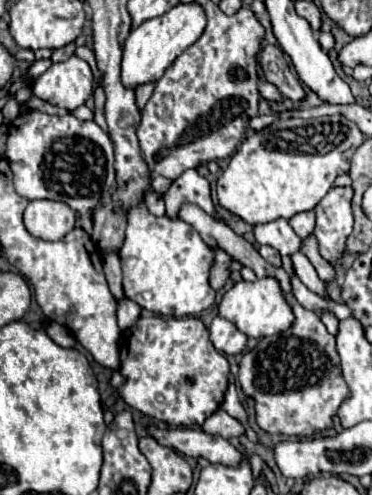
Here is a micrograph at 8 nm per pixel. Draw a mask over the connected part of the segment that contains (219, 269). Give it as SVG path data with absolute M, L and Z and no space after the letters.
M214 247L212 253L214 253L214 263L210 267L210 285L218 291L226 285L226 281L230 277L232 257L224 249L218 249L218 247Z

